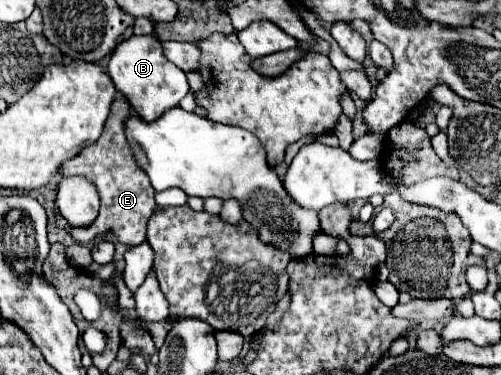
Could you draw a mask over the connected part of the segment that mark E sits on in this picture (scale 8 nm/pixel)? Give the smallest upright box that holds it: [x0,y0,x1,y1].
[61,94,157,246]

